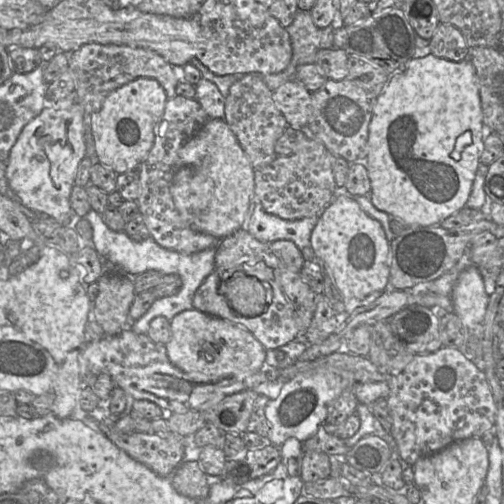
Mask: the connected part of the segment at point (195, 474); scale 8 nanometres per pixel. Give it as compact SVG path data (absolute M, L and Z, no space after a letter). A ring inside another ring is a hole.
M183 461L173 472L171 482L178 493L196 501L208 496L209 478L198 461Z

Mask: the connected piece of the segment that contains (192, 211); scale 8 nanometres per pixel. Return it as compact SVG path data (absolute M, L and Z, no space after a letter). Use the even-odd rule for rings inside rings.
M209 118L179 150L179 169L170 187L175 207L196 230L221 240L242 228L254 199L254 169L236 136L224 119Z

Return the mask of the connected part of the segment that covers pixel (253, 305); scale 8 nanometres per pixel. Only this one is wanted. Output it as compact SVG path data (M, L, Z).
M238 272L222 284L220 292L243 317L258 316L265 309L265 290L255 276Z

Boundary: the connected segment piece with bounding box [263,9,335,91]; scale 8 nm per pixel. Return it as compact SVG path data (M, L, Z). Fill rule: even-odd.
M298 9L291 25L286 28L292 46L292 58L289 65L282 71L265 75L264 81L271 91L294 79L297 68L313 63L321 49L333 47L334 29L331 25L318 28L313 20L311 11Z

